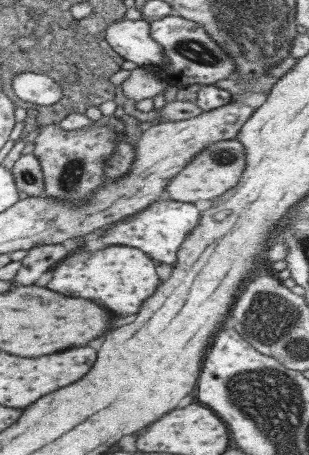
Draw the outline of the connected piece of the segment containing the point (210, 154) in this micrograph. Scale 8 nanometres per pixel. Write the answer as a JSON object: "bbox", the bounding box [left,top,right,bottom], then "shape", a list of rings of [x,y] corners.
{"bbox":[165,139,245,203],"shape":[[[237,139],[223,140],[202,149],[165,186],[165,195],[178,202],[195,203],[212,200],[230,190],[242,176],[245,167],[245,150]]]}

